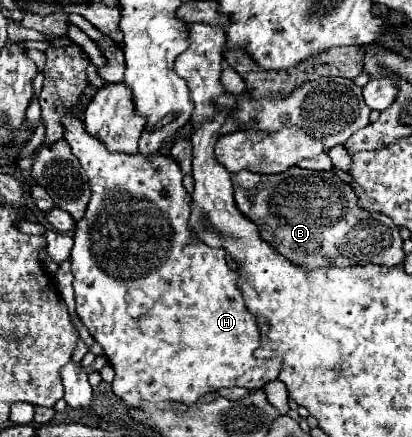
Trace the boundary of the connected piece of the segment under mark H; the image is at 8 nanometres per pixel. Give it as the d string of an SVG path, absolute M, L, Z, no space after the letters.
M68 114L64 118L64 140L70 144L74 156L80 160L88 180L90 180L90 190L92 198L86 208L86 216L78 220L76 234L74 234L74 248L72 248L72 274L74 274L74 292L76 292L76 314L82 320L82 324L90 330L94 340L104 348L104 356L112 364L116 376L112 382L114 394L118 394L126 404L130 406L140 406L142 400L148 402L164 402L164 400L174 400L174 402L184 402L184 404L194 404L200 396L208 392L218 392L220 388L234 388L234 386L244 386L250 390L262 388L266 382L278 378L278 362L274 360L260 360L254 356L254 350L260 346L260 326L258 318L246 308L242 294L238 290L238 274L228 266L226 262L226 252L224 248L212 248L198 240L190 228L188 228L188 216L192 212L192 198L186 192L182 184L182 172L180 166L166 154L156 154L152 160L144 160L144 156L134 154L128 156L124 152L108 152L100 140L94 136L88 136L84 130L84 124L74 118L74 114Z

